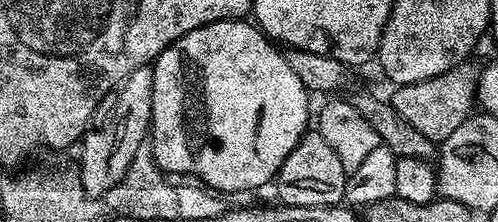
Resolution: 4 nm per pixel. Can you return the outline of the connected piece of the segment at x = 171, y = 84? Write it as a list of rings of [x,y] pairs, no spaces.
[[[247,19],[219,20],[202,26],[198,30],[190,30],[190,34],[178,38],[169,48],[162,50],[162,54],[156,57],[151,69],[154,78],[154,94],[152,95],[150,151],[152,157],[156,159],[160,171],[165,174],[177,172],[180,176],[197,176],[196,180],[201,185],[220,194],[248,192],[251,188],[262,187],[263,184],[271,185],[280,172],[282,162],[286,162],[286,158],[290,158],[290,150],[294,150],[294,146],[298,146],[298,142],[305,132],[309,131],[308,99],[310,99],[310,93],[307,86],[302,82],[302,78],[298,78],[298,74],[294,74],[294,70],[290,70],[287,55],[273,41],[269,40],[255,23],[249,22]]]

